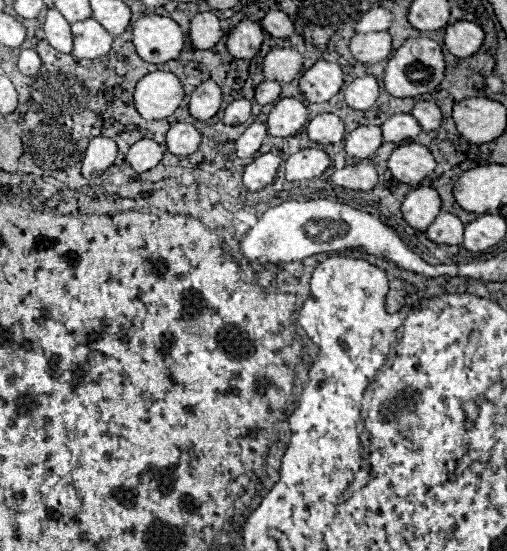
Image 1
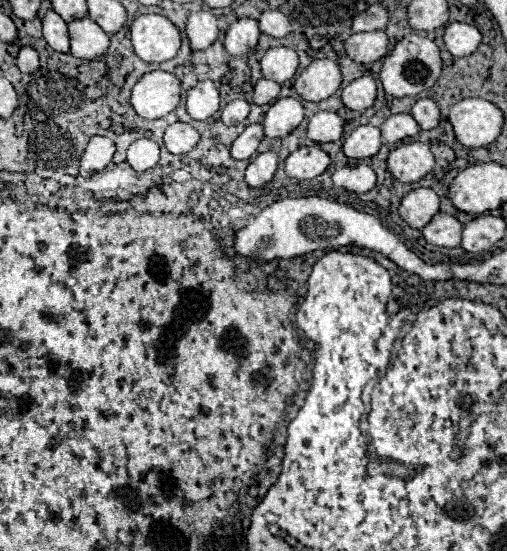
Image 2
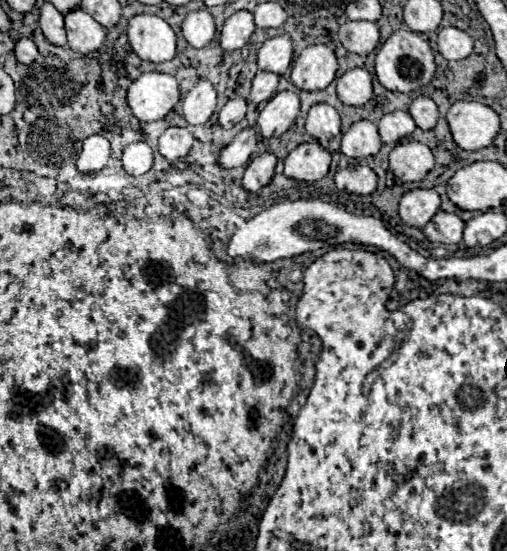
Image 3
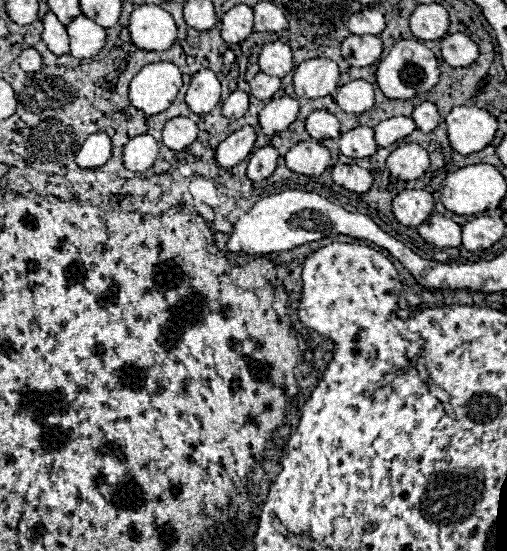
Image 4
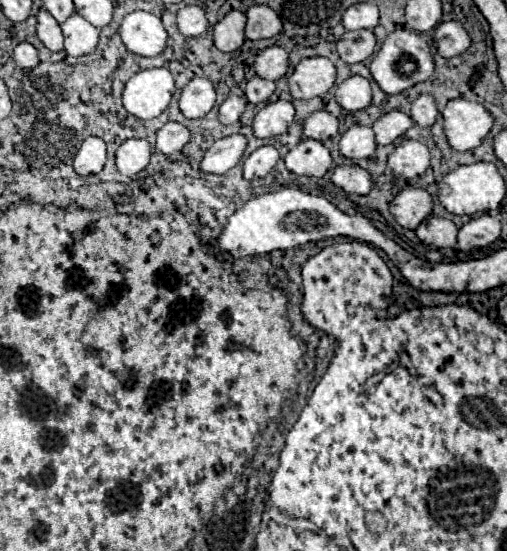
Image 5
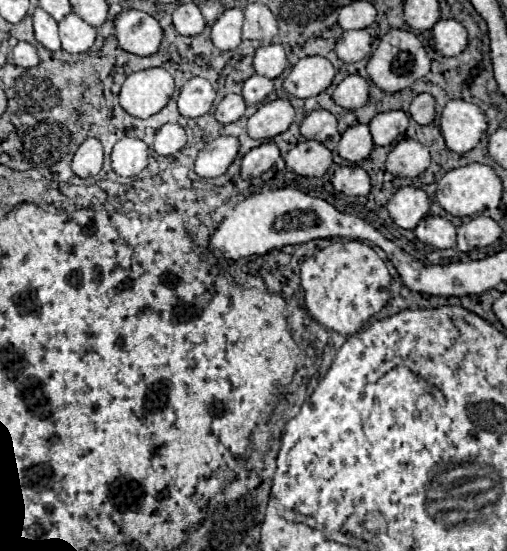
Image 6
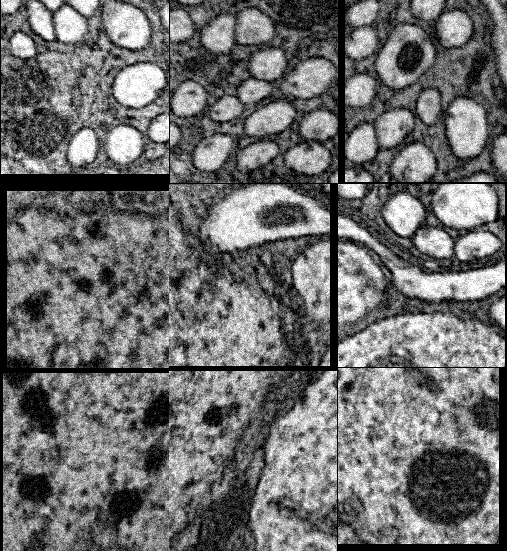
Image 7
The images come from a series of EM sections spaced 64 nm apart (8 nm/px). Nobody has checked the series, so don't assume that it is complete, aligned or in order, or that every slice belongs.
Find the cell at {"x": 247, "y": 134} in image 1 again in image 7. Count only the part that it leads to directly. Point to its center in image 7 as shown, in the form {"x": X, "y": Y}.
{"x": 210, "y": 155}

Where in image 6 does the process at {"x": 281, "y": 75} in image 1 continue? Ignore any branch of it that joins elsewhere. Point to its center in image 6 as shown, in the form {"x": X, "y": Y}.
{"x": 270, "y": 61}

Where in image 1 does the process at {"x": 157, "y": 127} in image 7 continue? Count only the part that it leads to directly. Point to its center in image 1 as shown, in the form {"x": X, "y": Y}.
{"x": 183, "y": 139}

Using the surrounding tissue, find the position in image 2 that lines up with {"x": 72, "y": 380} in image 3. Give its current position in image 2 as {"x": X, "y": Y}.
{"x": 79, "y": 385}

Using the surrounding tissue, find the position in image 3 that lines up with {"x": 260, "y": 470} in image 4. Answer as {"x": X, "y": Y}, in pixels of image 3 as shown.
{"x": 262, "y": 472}

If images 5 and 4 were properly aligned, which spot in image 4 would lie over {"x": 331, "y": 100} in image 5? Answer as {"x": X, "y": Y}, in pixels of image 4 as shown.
{"x": 332, "y": 100}

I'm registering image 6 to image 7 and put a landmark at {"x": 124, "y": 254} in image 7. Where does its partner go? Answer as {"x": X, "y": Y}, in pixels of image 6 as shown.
{"x": 113, "y": 250}

